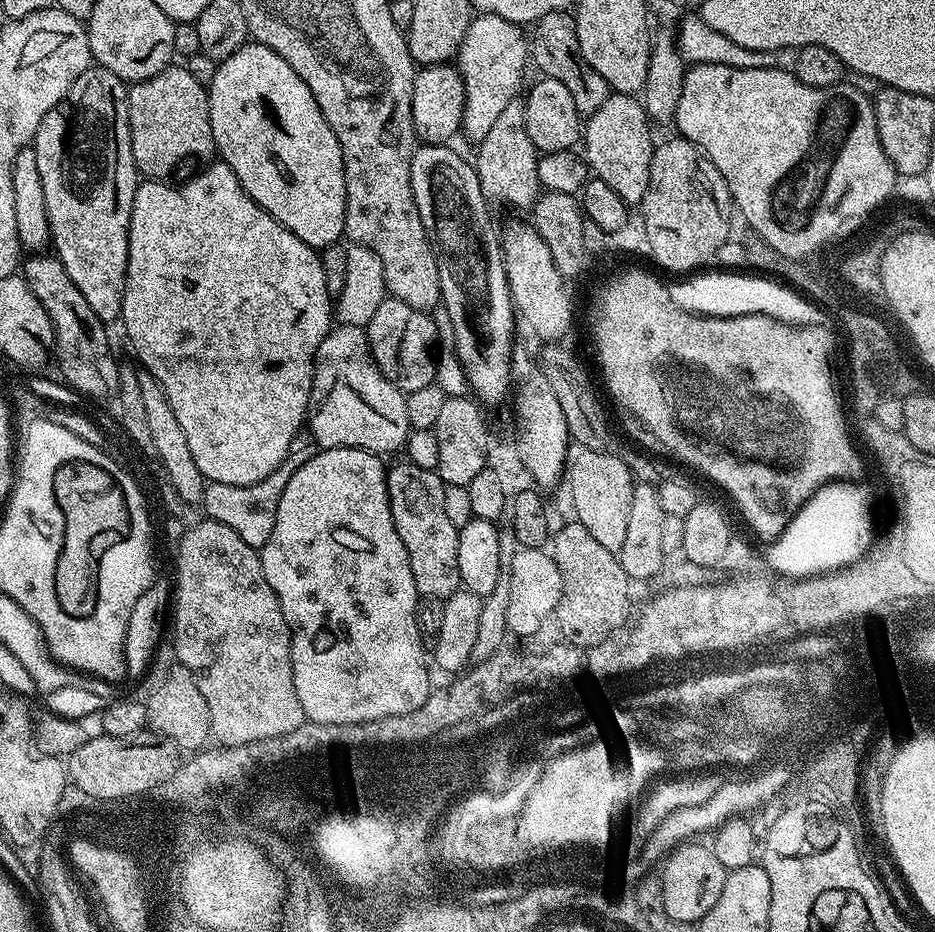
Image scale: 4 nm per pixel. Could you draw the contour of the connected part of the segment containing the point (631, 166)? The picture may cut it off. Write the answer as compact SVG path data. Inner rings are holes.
M610 94L594 114L587 117L582 128L582 155L588 161L591 175L597 180L606 182L612 187L618 198L622 198L629 206L639 206L646 194L646 186L650 182L650 162L652 161L653 129L650 127L648 115L644 113L644 105L635 95L622 96Z

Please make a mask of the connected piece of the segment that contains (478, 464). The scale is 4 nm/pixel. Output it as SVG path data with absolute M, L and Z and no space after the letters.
M467 395L449 396L442 402L442 411L434 429L438 438L438 466L435 472L445 485L467 488L483 468L489 467L488 424L484 421L483 411L485 409Z

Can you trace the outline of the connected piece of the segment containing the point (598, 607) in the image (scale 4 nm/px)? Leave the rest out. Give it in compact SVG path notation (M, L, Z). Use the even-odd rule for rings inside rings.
M569 522L555 529L550 540L550 551L554 562L563 572L561 587L564 589L563 604L560 605L561 627L569 640L578 644L595 643L600 636L607 635L619 622L630 616L632 592L626 570L622 570L620 557L606 550L586 530L586 526Z

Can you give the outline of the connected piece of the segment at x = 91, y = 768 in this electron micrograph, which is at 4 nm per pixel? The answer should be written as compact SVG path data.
M97 734L88 741L77 743L74 751L66 758L66 775L71 787L78 787L91 797L104 800L127 800L131 792L147 788L148 784L155 784L157 780L169 780L178 767L178 749L170 740L155 734L144 734L139 738L131 736L106 736Z

